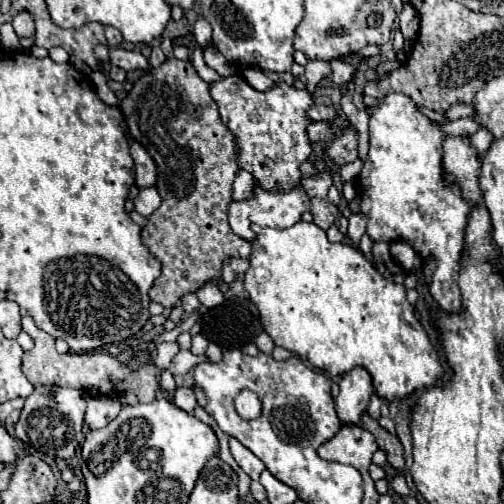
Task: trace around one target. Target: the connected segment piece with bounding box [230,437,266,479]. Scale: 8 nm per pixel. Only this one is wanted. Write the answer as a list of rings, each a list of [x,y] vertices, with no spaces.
[[[230,437],[230,453],[234,457],[234,461],[238,463],[238,467],[250,477],[250,479],[258,479],[260,473],[266,469],[264,463],[250,451],[246,449],[238,439]]]

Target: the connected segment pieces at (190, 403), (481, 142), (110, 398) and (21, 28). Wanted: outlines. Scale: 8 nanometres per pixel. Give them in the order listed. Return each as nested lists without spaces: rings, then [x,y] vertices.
[[[178,387],[178,389],[176,389],[176,393],[174,393],[174,403],[176,403],[176,407],[180,407],[180,409],[184,409],[184,411],[188,411],[188,413],[192,413],[194,407],[198,405],[198,403],[196,403],[196,397],[194,397],[194,391],[188,389],[188,387]]]
[[[480,129],[480,131],[476,131],[476,133],[472,135],[472,145],[478,149],[478,155],[480,155],[480,157],[488,151],[490,143],[492,143],[492,135],[488,135],[488,131],[484,131],[484,129]]]
[[[94,395],[86,407],[86,423],[90,429],[106,427],[122,409],[122,403],[114,395]]]
[[[20,13],[12,19],[14,31],[18,37],[34,37],[34,23],[32,23],[32,15],[30,13]]]

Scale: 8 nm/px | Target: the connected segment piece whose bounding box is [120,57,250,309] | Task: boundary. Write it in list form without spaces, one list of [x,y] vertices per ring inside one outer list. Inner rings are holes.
[[[176,57],[166,59],[160,67],[150,69],[134,81],[132,91],[120,101],[128,131],[154,159],[158,167],[156,189],[162,197],[162,205],[148,217],[142,229],[142,243],[154,259],[162,263],[160,277],[152,283],[148,295],[162,307],[174,307],[182,295],[198,291],[204,283],[220,279],[224,259],[250,255],[250,243],[232,233],[228,225],[228,205],[232,203],[232,183],[240,165],[236,163],[238,147],[236,137],[222,123],[216,101],[210,95],[210,83],[206,83],[194,69],[192,61],[180,61]]]

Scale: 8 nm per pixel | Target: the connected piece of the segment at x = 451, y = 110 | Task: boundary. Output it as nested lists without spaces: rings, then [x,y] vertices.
[[[456,103],[452,107],[448,107],[448,111],[444,111],[442,115],[450,121],[456,121],[456,119],[464,119],[464,117],[472,117],[476,113],[476,109],[472,107],[472,103]]]

